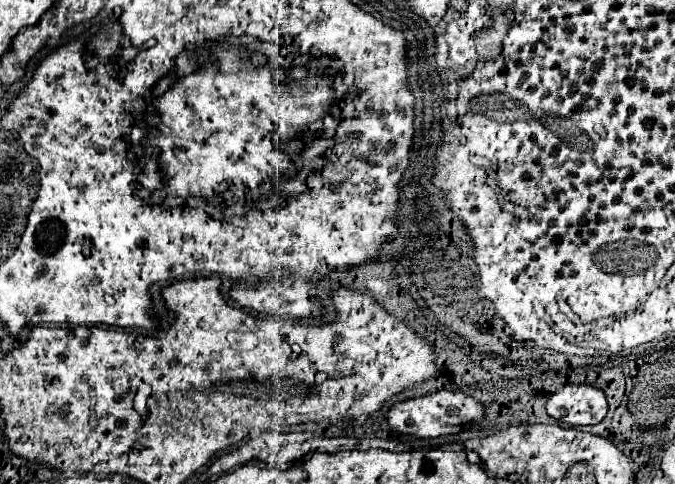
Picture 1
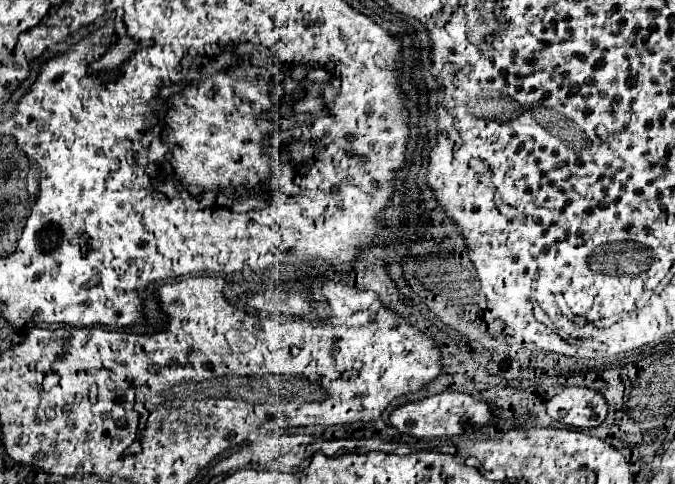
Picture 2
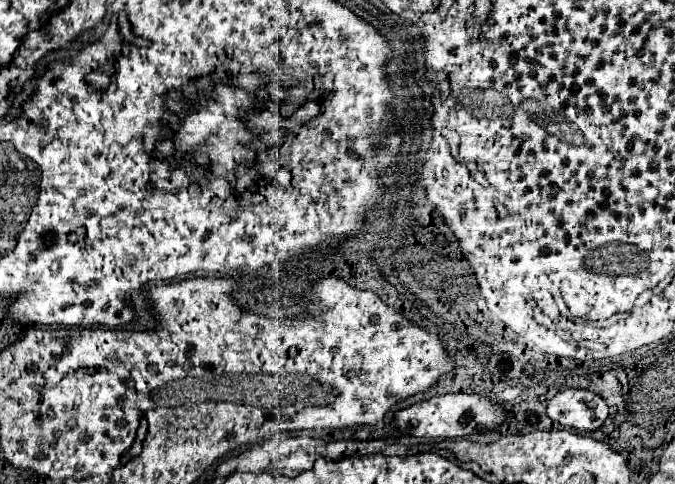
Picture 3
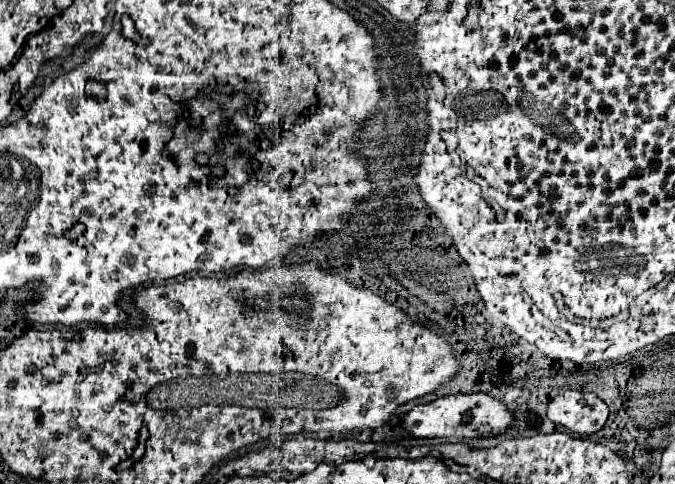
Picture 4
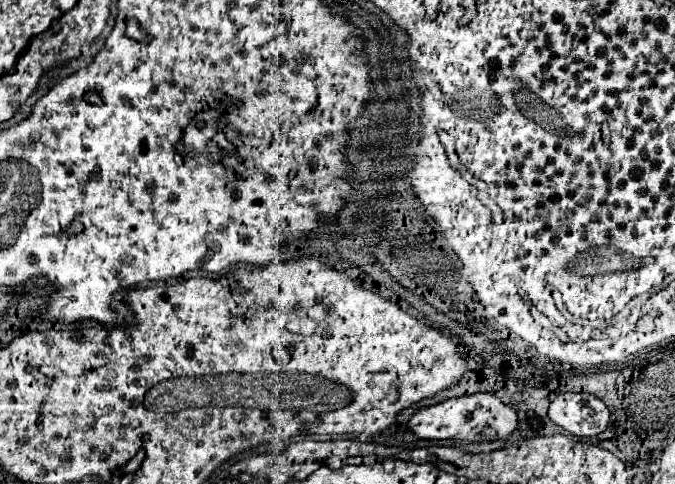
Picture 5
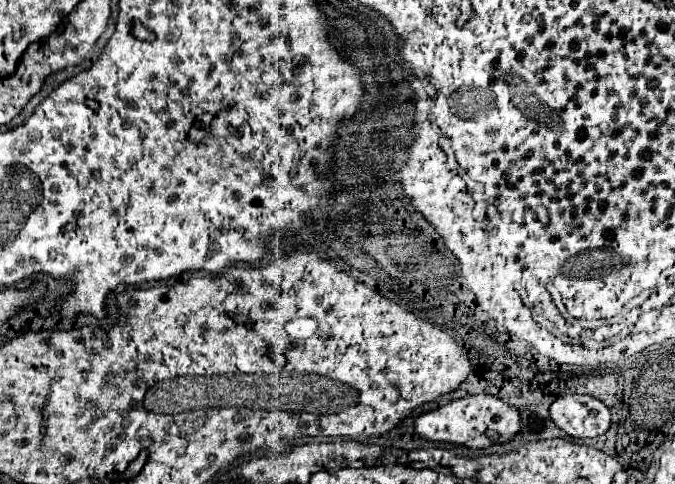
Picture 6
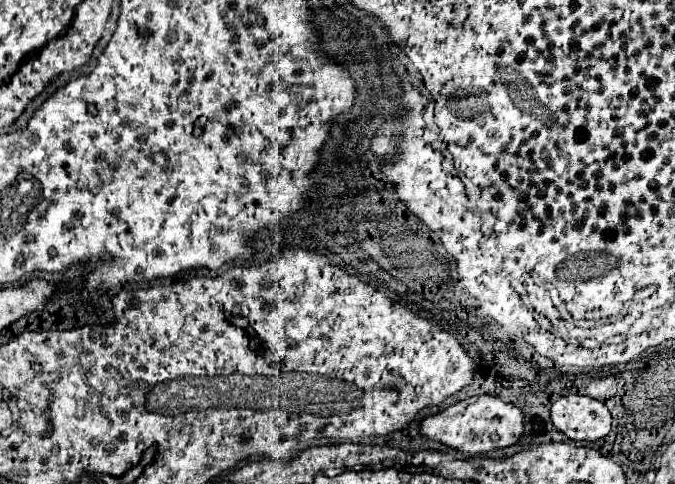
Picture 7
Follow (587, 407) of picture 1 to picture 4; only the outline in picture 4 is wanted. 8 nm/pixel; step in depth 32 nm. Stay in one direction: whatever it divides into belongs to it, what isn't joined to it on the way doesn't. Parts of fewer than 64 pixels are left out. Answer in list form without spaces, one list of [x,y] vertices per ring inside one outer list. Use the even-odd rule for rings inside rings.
[[[566,390],[548,404],[548,418],[570,432],[594,434],[608,420],[608,406],[592,392]]]

